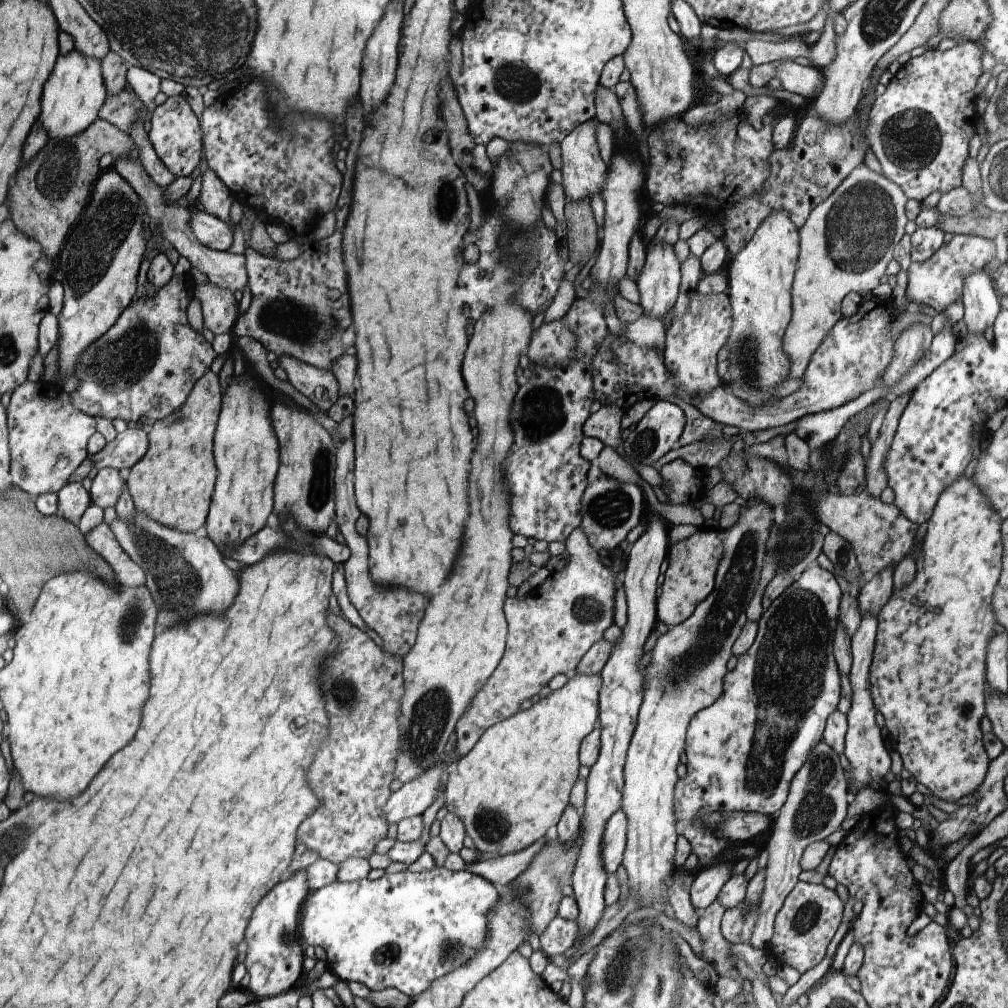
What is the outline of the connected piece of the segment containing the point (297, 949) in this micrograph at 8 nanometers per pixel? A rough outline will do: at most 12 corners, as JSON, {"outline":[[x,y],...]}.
{"outline":[[307,870],[277,882],[246,930],[247,990],[287,994],[305,977],[299,918]]}

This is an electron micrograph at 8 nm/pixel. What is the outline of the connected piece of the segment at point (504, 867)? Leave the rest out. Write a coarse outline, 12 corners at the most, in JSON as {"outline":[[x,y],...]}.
{"outline":[[544,837],[515,853],[466,864],[500,890],[530,866]]}

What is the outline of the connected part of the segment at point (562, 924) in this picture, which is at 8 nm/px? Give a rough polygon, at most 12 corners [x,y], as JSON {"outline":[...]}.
{"outline":[[556,915],[539,936],[551,960],[575,944],[577,920]]}

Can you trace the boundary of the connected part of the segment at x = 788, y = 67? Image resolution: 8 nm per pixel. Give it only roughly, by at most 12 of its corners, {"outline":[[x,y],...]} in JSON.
{"outline":[[796,59],[782,60],[781,88],[809,100],[824,88],[824,76]]}

